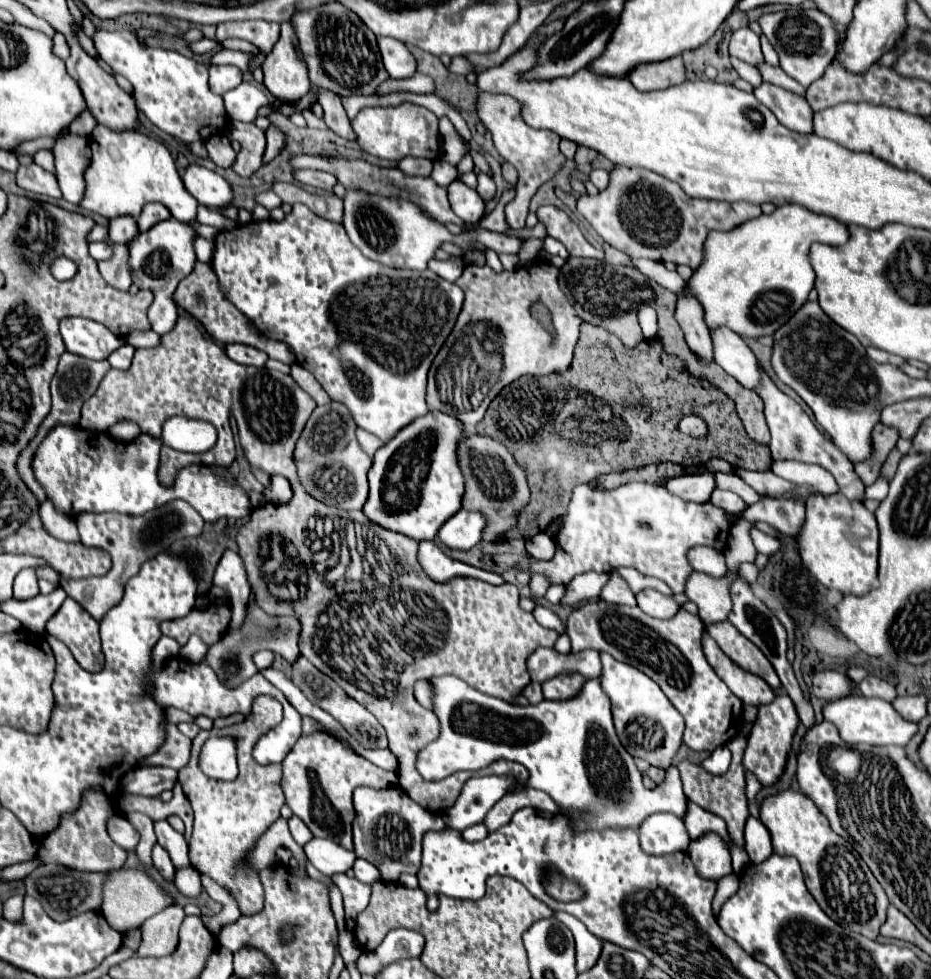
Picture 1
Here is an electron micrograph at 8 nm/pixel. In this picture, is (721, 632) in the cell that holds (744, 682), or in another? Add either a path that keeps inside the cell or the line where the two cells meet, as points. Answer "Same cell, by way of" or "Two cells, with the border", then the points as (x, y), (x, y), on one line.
Two cells, with the border (706, 630), (715, 640), (715, 643), (719, 645), (721, 651), (733, 663), (764, 680)

